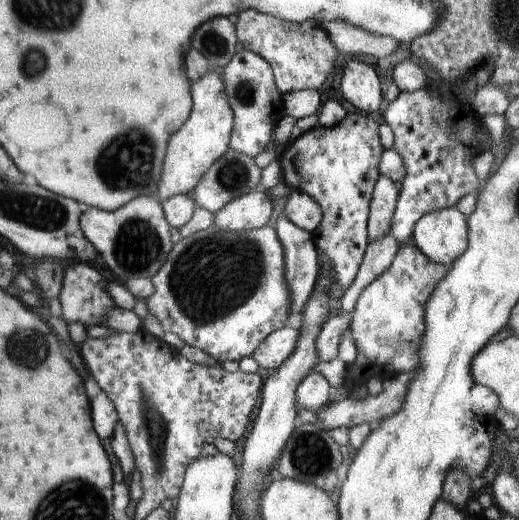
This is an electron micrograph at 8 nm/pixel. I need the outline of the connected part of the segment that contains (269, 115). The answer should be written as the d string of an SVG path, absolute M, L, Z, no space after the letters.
M237 49L221 76L234 114L234 129L228 145L233 150L254 158L271 147L269 143L272 143L273 130L286 114L284 95L275 84L271 65L262 56L245 49L241 52Z

